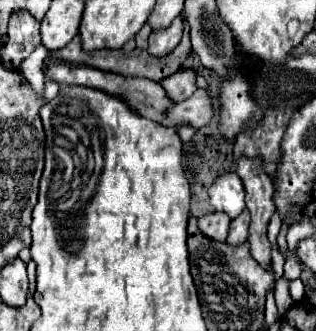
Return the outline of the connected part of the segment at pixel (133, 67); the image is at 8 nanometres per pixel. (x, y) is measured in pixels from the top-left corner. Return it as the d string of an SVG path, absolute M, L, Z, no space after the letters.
M183 16L183 24L185 24L185 30L183 30L183 40L181 40L181 44L175 48L175 52L171 52L171 56L165 56L163 60L151 60L151 56L147 56L147 52L141 52L141 50L127 50L127 52L117 50L117 52L93 52L93 54L89 54L89 52L83 52L79 36L75 36L75 40L71 40L71 44L67 44L67 48L63 48L63 52L53 52L53 54L55 54L55 56L63 56L63 60L81 62L81 64L91 64L93 68L99 68L99 70L107 70L107 72L115 72L115 74L123 74L123 76L143 76L143 78L161 82L163 78L175 74L177 70L181 70L185 58L191 54L189 24L185 22L185 16Z

